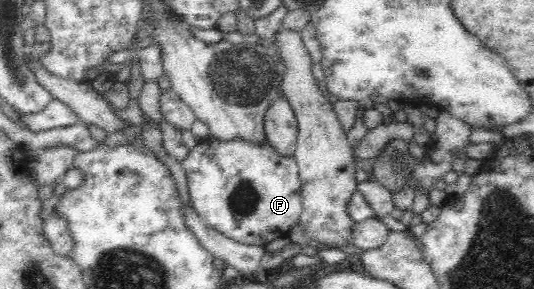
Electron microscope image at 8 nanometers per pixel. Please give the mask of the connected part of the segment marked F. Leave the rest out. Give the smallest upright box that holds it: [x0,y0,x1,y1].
[180,134,302,246]

